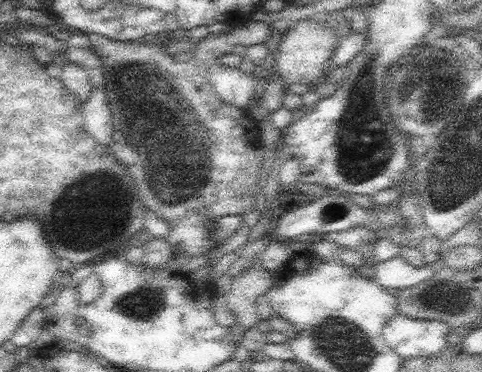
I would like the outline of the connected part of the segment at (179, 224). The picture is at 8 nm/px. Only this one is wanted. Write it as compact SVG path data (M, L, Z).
M249 21L248 26L232 28L231 31L225 34L209 34L205 39L198 41L199 48L195 51L195 54L184 60L178 62L170 54L167 54L162 50L162 45L156 45L150 41L124 41L124 40L112 40L111 38L89 32L85 35L91 40L90 49L100 55L103 75L105 78L104 88L107 101L109 102L112 114L113 114L113 129L115 130L114 142L111 149L114 151L119 163L127 172L130 173L140 196L142 196L142 202L148 206L148 209L161 214L169 223L172 232L168 234L168 243L174 254L184 254L184 256L202 256L206 252L210 252L214 248L214 242L211 240L211 234L209 226L212 221L222 218L222 216L230 216L233 214L244 214L248 209L251 209L256 204L256 192L258 192L258 176L262 172L262 164L264 164L264 158L262 157L262 143L260 143L260 136L262 129L253 117L248 109L241 109L233 104L226 104L215 91L215 88L209 81L209 72L211 66L214 65L222 56L232 53L234 47L242 44L248 46L254 46L254 44L273 43L275 41L275 32L272 28L272 23L266 21Z

